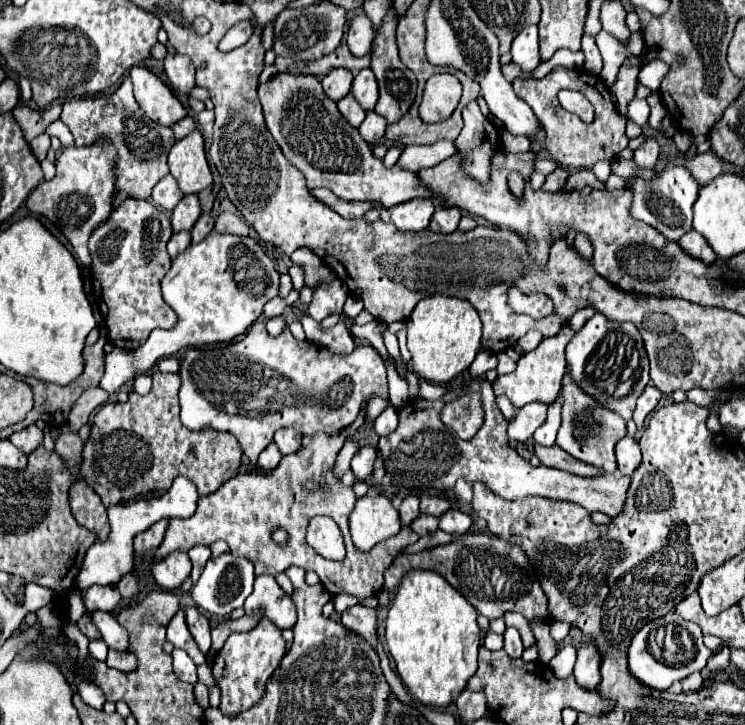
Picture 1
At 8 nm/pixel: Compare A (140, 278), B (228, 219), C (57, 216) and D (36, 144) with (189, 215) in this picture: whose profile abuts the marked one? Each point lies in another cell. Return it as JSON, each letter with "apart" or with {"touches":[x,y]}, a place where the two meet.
{"A":{"touches":[171,223]},"B":"apart","C":"apart","D":"apart"}

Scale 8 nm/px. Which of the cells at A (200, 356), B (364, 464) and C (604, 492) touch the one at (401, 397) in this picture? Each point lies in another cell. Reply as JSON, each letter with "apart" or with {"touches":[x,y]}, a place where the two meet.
{"A":{"touches":[386,379]},"B":"apart","C":{"touches":[405,404]}}

